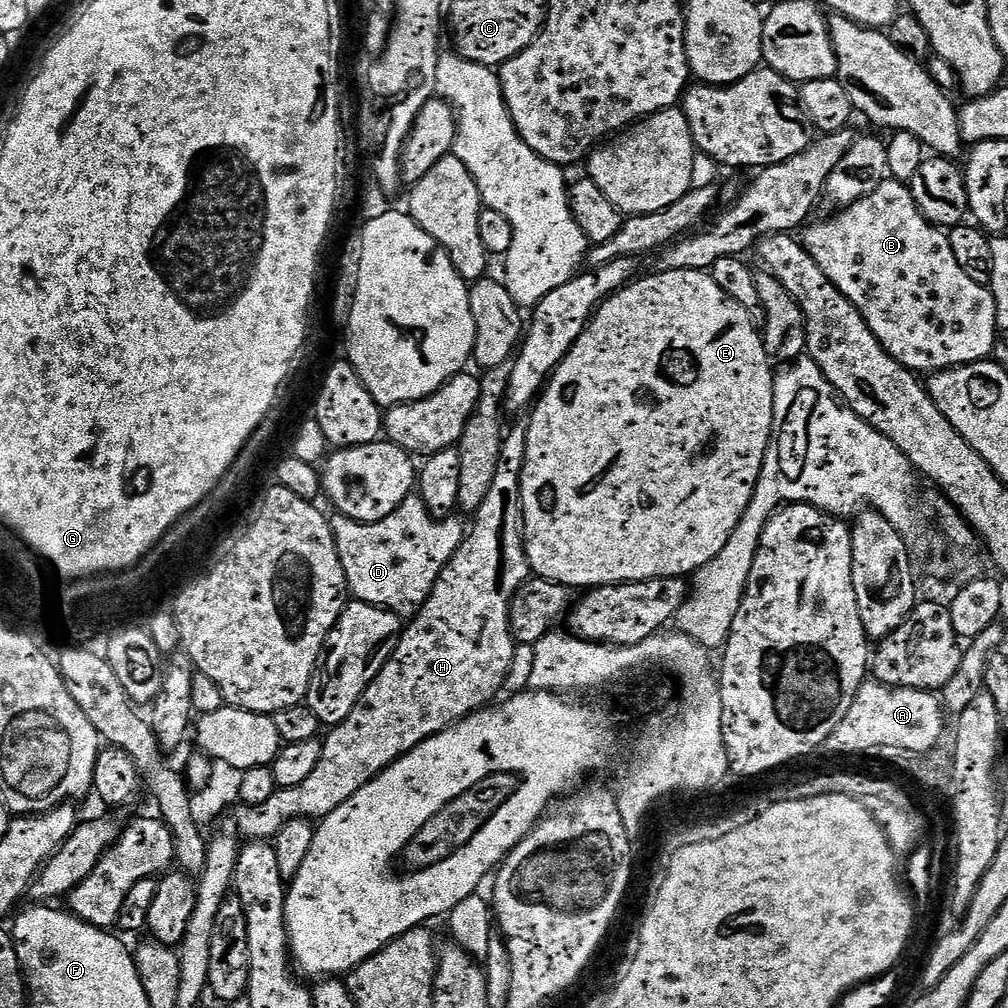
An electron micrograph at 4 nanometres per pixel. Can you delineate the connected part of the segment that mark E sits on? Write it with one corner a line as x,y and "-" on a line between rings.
674,270
673,272
656,272
652,276
641,275
613,296
608,297
595,312
588,325
584,328
584,333
574,342
574,346
562,358
562,362
552,375
549,376
544,391
540,393
531,409
532,417
526,420
528,433
526,434
526,458
522,466
522,478
520,479
520,509
524,515
524,553
528,559
528,567
539,579
553,580
559,584
565,584
567,588
573,590
591,590
593,588
605,588
607,584
629,584
639,580
661,580
667,576
678,576
688,578
697,572
700,567
706,566
711,559
720,554
726,542
730,539
730,534
734,533
734,528
738,526
752,496
754,496
755,484
758,482
759,472
762,470
763,458
766,457
767,444
771,438
771,428
774,422
774,396
775,384
773,361
764,348
764,337
761,329
752,321
750,314
734,302
714,282
714,278
707,272
695,272
694,270

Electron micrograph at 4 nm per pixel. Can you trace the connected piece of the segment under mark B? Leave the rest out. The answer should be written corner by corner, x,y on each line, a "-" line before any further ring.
886,178
880,183
878,190
858,198
858,202
843,205
837,212
840,212
837,216
832,216
829,220
820,220
817,224
809,223
803,229
803,232
805,231
804,236
802,235
804,249
808,251
810,258
814,258
814,262
818,262
818,270
822,270
822,274
826,274
826,278
830,278
830,282
834,286
838,286
840,293
856,307
858,314
862,314
862,318
866,322
866,326
870,326
874,338
878,338
878,342
898,363
910,372
931,374
947,368
957,368
963,364
973,364
979,360
986,360
995,353
998,347
998,329
996,327
996,303
992,297
991,287
972,281
962,271
962,266
958,266
958,261
954,259
954,250
950,250
948,232
943,228
935,228
920,213
914,202
911,187
907,183

